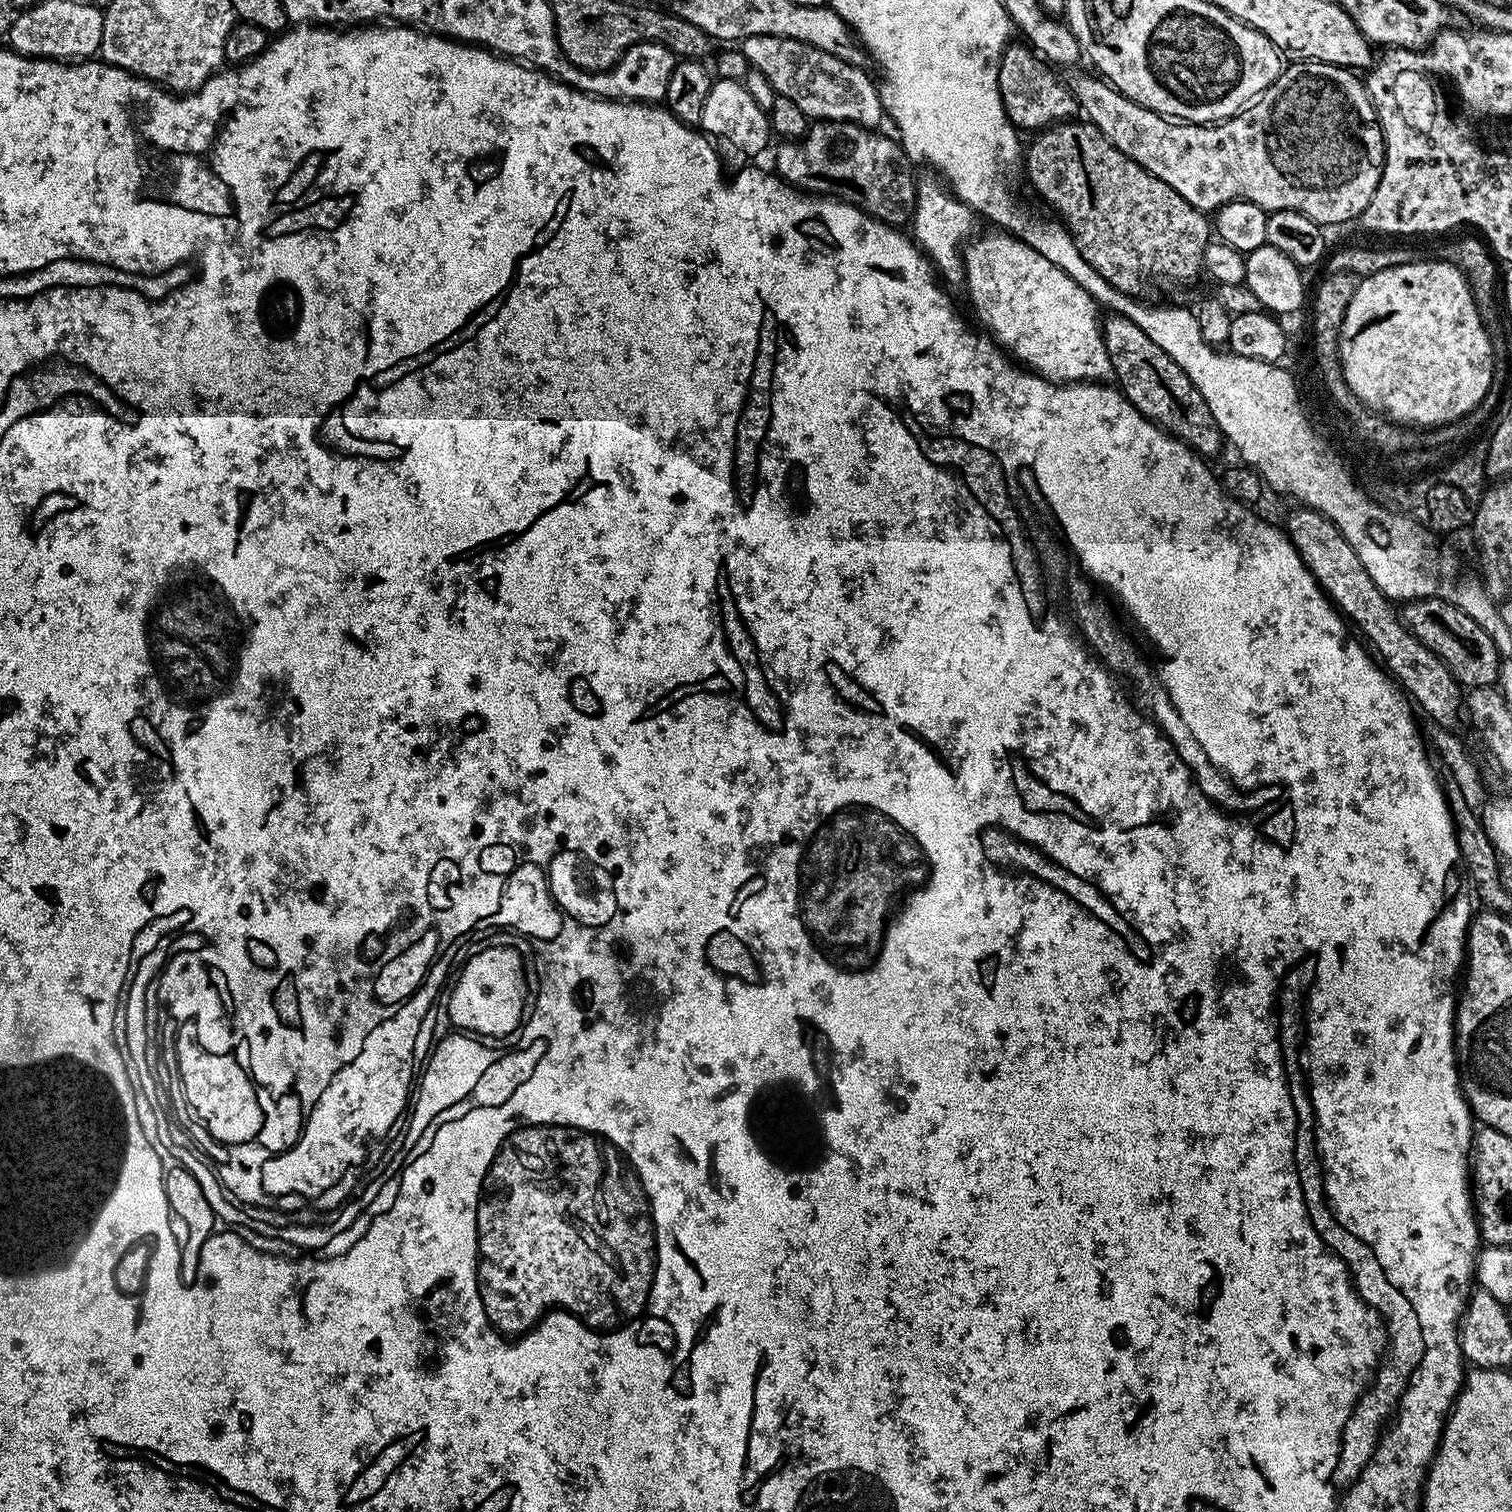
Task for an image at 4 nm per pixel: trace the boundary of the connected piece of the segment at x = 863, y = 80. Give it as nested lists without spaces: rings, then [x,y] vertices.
[[[751,36],[742,42],[742,51],[748,59],[751,67],[757,68],[774,86],[777,96],[790,98],[802,114],[817,120],[845,120],[861,124],[863,128],[879,129],[880,119],[885,119],[884,104],[880,100],[880,90],[877,81],[872,81],[863,71],[861,65],[851,64],[834,54],[828,54],[826,50],[818,50],[818,46],[810,46],[806,42],[798,42],[794,38],[782,38],[781,36]]]

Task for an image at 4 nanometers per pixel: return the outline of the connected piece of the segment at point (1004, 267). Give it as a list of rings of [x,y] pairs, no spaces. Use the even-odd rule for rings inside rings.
[[[1002,230],[982,236],[977,235],[971,244],[965,245],[964,278],[968,296],[991,335],[1013,361],[1031,370],[1045,380],[1061,384],[1077,382],[1108,382],[1113,379],[1110,354],[1106,354],[1106,342],[1101,317],[1096,317],[1098,305],[1070,274],[1058,270],[1054,262],[1043,258],[1024,240],[1017,240]]]

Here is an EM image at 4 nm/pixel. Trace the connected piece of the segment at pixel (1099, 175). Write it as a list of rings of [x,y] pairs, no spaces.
[[[1087,122],[1076,123],[1049,124],[1047,128],[1037,131],[1033,135],[1036,137],[1033,138],[1032,145],[1029,148],[1027,145],[1026,160],[1028,156],[1028,180],[1032,183],[1033,190],[1061,216],[1057,217],[1063,221],[1074,238],[1082,258],[1086,258],[1086,262],[1090,262],[1090,266],[1094,266],[1094,270],[1098,270],[1098,274],[1102,274],[1102,278],[1106,278],[1106,282],[1110,282],[1110,286],[1129,294],[1139,293],[1138,290],[1143,286],[1147,276],[1161,276],[1164,280],[1192,280],[1196,275],[1201,275],[1204,266],[1204,251],[1210,243],[1209,217],[1205,213],[1199,212],[1194,206],[1190,206],[1190,202],[1186,202],[1186,198],[1182,198],[1182,194],[1178,194],[1178,190],[1166,186],[1166,182],[1154,178],[1154,174],[1150,174],[1145,168],[1138,166],[1138,162],[1134,162],[1134,158],[1126,158],[1126,154],[1122,154],[1122,150],[1118,150],[1118,146],[1114,146],[1114,142],[1110,142],[1106,138],[1106,134],[1102,134],[1102,130],[1098,130]]]

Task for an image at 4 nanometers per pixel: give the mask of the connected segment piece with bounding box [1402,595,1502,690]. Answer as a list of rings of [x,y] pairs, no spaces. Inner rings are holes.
[[[1437,595],[1428,596],[1425,600],[1409,600],[1403,605],[1402,619],[1426,650],[1434,650],[1434,654],[1446,662],[1450,674],[1454,674],[1456,681],[1465,689],[1491,688],[1499,681],[1502,657],[1490,634],[1486,634],[1470,614],[1458,610],[1458,606],[1449,600]]]

